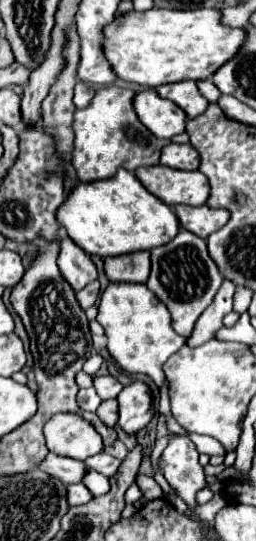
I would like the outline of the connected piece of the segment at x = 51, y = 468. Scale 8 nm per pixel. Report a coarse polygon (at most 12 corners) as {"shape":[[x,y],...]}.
{"shape":[[48,454],[38,466],[46,474],[76,484],[88,466],[80,460]]}

